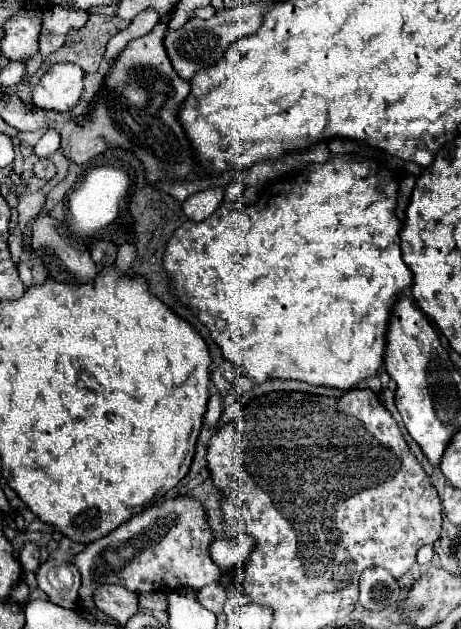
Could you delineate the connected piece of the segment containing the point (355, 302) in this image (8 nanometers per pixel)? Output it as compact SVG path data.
M332 154L331 159L328 162L325 162L325 164L311 164L311 166L307 166L303 172L299 172L295 178L277 182L277 184L273 184L271 188L263 190L261 196L259 196L259 200L257 200L255 204L249 204L249 206L243 204L243 206L234 208L233 204L223 203L215 210L215 212L213 212L213 214L211 214L211 216L209 216L209 218L207 218L207 220L201 220L201 222L187 220L183 226L179 226L179 228L173 232L173 236L171 236L171 240L167 242L167 248L165 248L165 258L163 258L165 270L169 272L171 280L175 280L175 290L177 290L177 294L181 296L183 304L191 306L193 312L197 314L197 318L211 330L211 336L213 336L213 340L219 344L223 356L225 356L227 360L231 360L231 362L237 366L237 370L239 370L241 376L249 376L249 378L253 378L257 384L265 382L267 378L297 378L297 380L303 380L303 382L313 384L313 386L333 386L333 388L349 390L351 386L355 386L355 384L361 382L363 378L373 376L373 374L381 368L383 358L385 358L387 328L389 328L389 320L391 320L393 306L397 304L397 298L401 296L401 292L413 286L413 274L411 274L411 270L405 266L405 262L401 260L401 248L399 248L399 230L401 230L403 222L395 216L395 206L397 206L397 186L381 186L387 182L384 178L385 176L381 176L381 174L371 174L371 170L369 170L369 160L367 159L361 159L357 156L355 157L355 160L354 156L351 156L351 158L335 158L335 155Z

